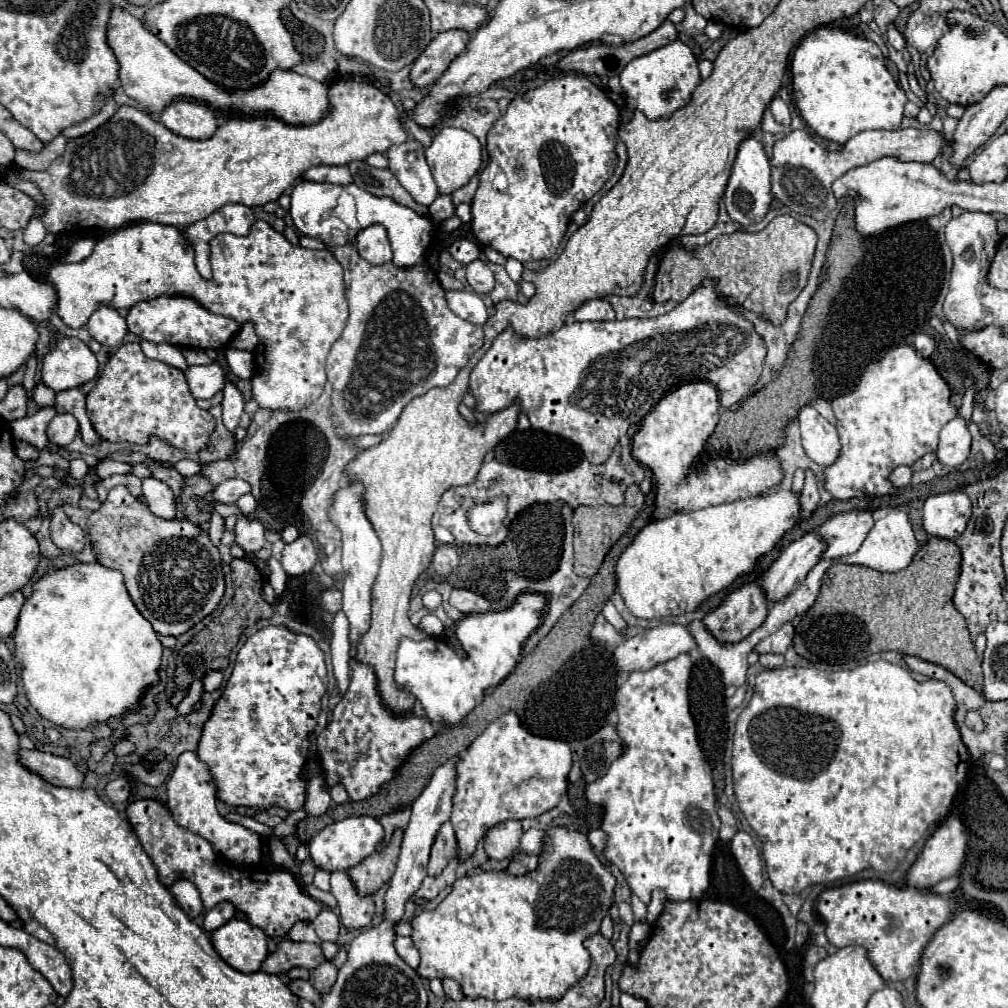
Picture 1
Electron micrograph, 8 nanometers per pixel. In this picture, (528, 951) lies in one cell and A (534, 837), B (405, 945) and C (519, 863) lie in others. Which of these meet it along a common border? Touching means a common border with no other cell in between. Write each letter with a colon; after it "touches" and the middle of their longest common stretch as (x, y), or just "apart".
A: touches (542, 844)
B: touches (418, 951)
C: touches (527, 872)

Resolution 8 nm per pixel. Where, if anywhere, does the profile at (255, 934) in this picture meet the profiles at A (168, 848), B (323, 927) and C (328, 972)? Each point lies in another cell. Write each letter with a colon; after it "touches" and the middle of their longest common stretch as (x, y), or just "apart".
A: touches (258, 928)
B: apart
C: apart

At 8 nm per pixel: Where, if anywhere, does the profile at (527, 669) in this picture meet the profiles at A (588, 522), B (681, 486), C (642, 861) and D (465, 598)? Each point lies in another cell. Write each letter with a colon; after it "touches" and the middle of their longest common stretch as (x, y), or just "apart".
A: touches (617, 540)
B: touches (654, 504)
C: touches (615, 694)
D: apart

